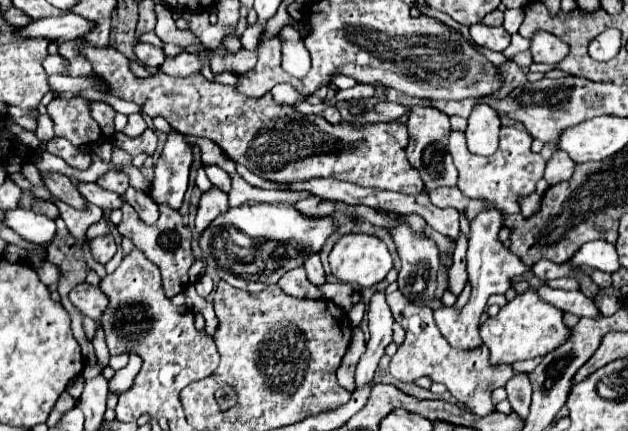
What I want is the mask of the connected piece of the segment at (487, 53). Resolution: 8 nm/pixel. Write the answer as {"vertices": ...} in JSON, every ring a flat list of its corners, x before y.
{"vertices":[[472,41,468,42,475,50,483,54,486,59,489,60,495,66,499,66,500,64,503,64,504,62,507,62,509,60,501,52,494,52,486,47,478,46]]}

